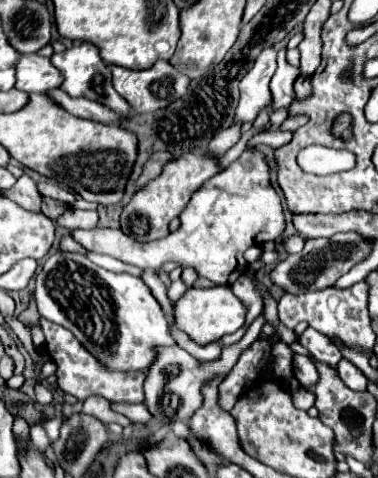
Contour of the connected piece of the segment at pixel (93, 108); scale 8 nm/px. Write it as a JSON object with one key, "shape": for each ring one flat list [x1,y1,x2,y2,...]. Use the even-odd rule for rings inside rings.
{"shape":[[60,88,48,90,46,96,52,98,60,108,64,108,66,112,70,112,72,116,78,116,78,118,86,118,86,120,94,120,94,122,102,122,102,124,114,124,116,120,120,120,118,114,114,114,106,106,102,106,100,102,94,102,88,98,70,98]]}

